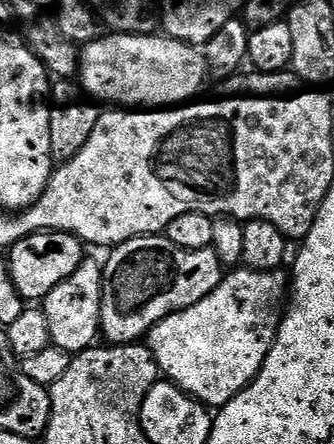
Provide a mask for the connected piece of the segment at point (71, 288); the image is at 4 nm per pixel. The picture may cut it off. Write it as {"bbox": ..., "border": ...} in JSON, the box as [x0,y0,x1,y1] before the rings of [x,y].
{"bbox":[42,260,104,356],"border":[[[85,260],[78,269],[58,288],[54,288],[42,300],[42,309],[46,316],[46,324],[50,328],[50,340],[52,345],[64,354],[73,356],[82,353],[97,345],[100,333],[100,305],[102,304],[102,284],[104,272],[98,261]]]}

